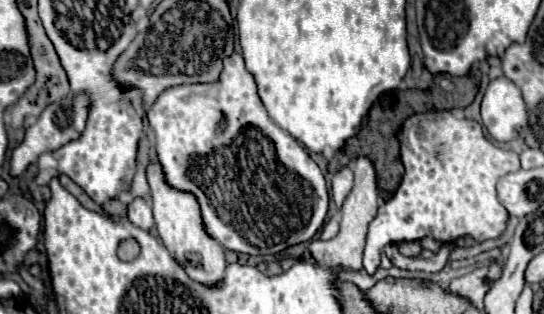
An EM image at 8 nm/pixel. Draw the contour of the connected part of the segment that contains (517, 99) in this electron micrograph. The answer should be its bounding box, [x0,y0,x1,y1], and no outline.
[480,78,528,142]

